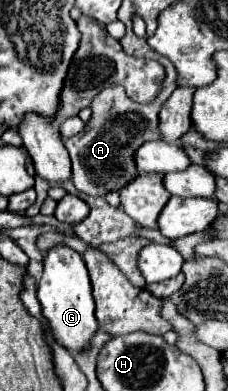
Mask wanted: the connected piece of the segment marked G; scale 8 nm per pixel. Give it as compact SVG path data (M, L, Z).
M65 244L53 246L43 260L43 274L37 282L37 298L43 308L43 316L49 322L49 330L55 340L71 352L79 352L87 348L89 338L97 330L95 320L95 304L91 296L91 282L81 254Z

